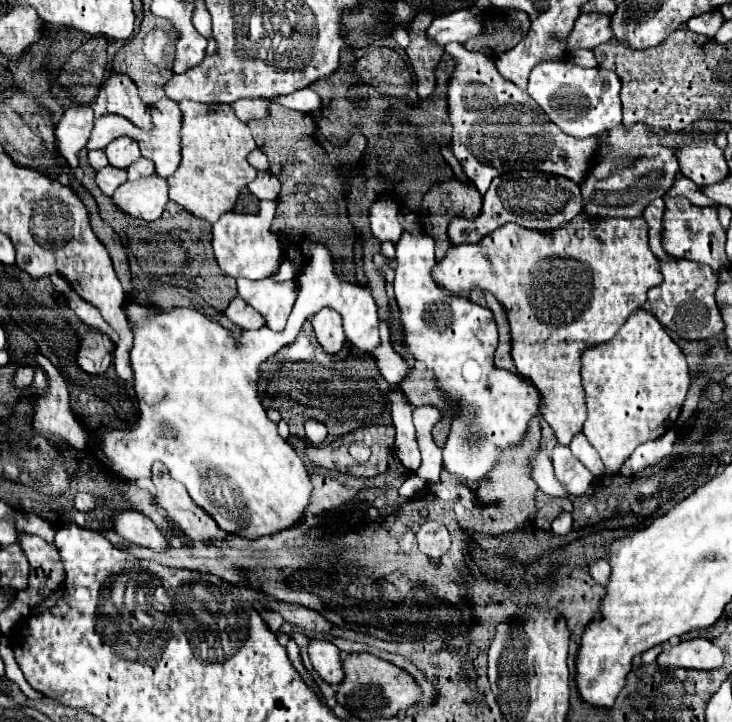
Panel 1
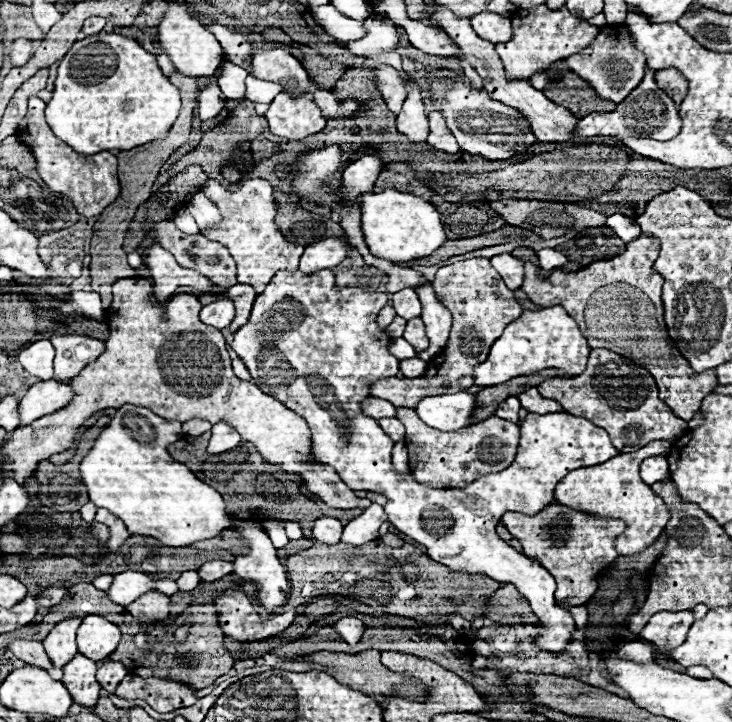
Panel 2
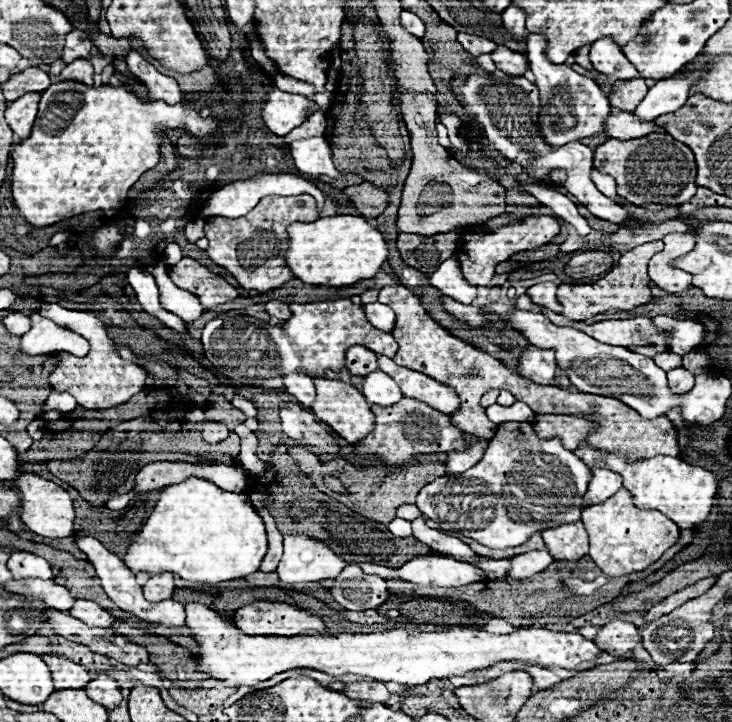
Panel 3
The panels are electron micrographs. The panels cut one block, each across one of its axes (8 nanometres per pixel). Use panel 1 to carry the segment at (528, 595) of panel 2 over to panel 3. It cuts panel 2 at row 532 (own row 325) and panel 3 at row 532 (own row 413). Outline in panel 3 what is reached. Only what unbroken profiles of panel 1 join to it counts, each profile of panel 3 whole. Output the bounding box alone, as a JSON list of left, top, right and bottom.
[416,422,592,548]

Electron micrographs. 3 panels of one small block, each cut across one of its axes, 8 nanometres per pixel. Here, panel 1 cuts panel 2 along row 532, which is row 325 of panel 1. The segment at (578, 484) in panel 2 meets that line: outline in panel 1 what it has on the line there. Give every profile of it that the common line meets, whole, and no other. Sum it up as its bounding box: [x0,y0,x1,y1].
[582,310,690,474]

